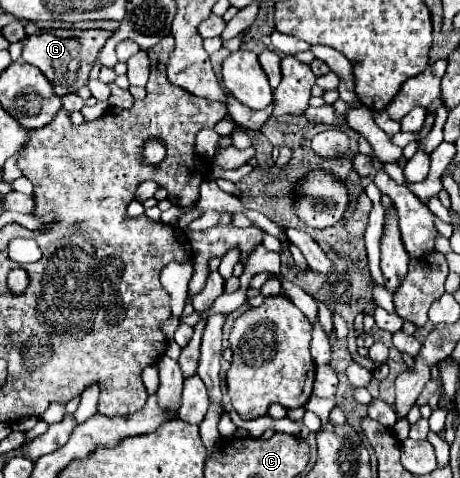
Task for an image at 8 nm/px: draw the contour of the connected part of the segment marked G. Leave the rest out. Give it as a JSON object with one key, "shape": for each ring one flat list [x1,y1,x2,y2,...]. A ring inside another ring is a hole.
{"shape":[[40,29,38,33,26,37,22,61,38,67,52,83,54,91,62,97,66,93,76,93,88,83,88,73,94,65,94,59,110,37,112,31,108,29]]}

